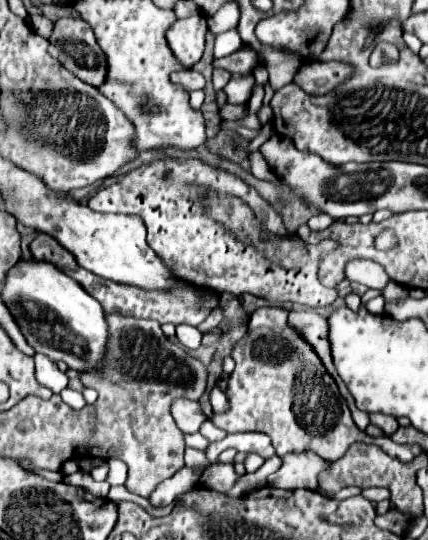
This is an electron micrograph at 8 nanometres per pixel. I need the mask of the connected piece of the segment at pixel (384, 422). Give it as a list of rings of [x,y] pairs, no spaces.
[[[373,414],[373,416],[371,416],[371,424],[379,426],[383,432],[389,432],[389,434],[399,428],[397,420],[391,418],[391,416],[385,416],[385,414]]]

